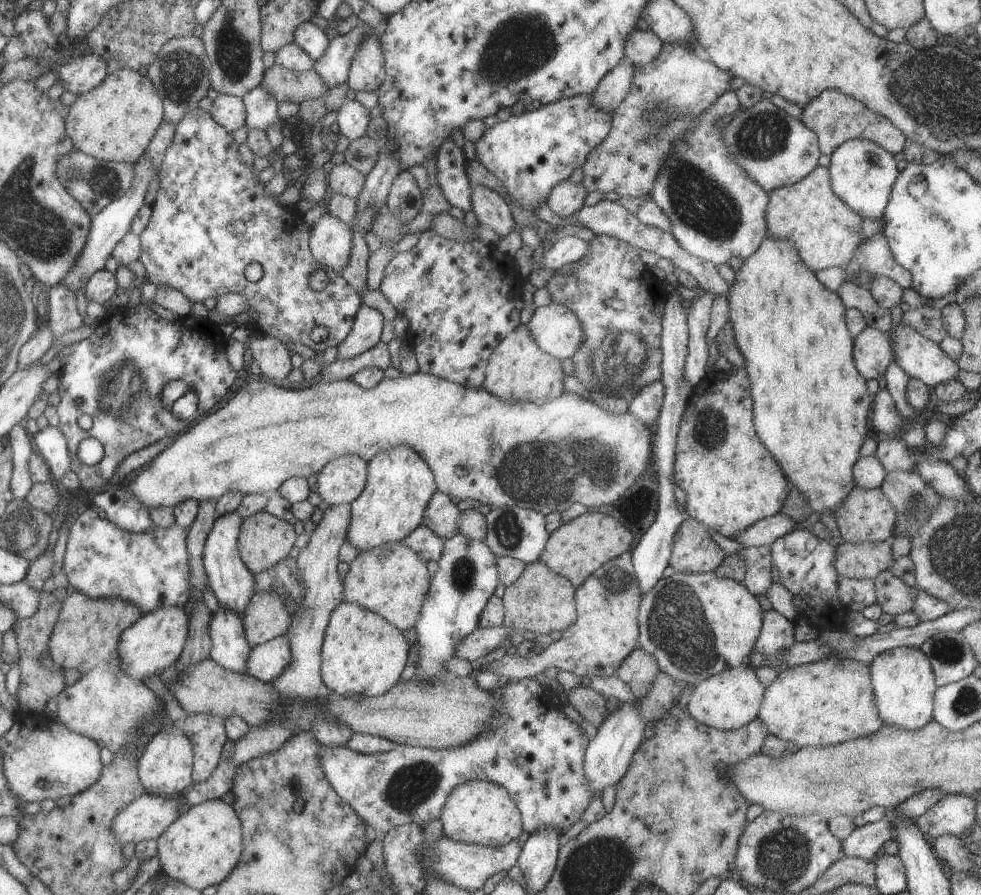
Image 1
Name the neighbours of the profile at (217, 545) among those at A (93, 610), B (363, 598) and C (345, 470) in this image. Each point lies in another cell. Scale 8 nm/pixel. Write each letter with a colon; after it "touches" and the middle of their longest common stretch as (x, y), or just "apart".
A: apart
B: apart
C: apart

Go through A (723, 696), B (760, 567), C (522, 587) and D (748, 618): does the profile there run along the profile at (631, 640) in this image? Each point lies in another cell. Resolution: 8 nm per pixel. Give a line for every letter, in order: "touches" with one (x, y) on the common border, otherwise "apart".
A: apart
B: apart
C: touches (575, 611)
D: touches (637, 621)

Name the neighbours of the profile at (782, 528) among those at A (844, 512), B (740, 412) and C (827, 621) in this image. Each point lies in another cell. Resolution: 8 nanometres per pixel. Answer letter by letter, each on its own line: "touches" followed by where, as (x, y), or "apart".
A: apart
B: touches (754, 522)
C: touches (779, 536)

